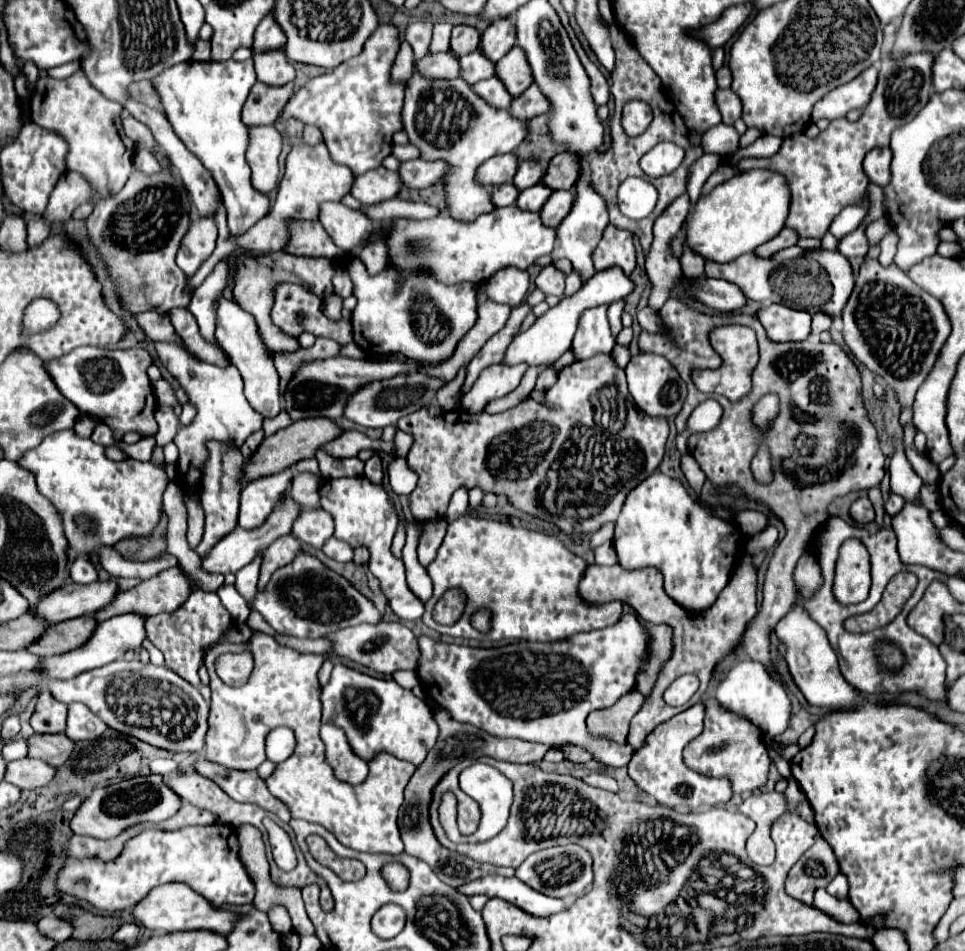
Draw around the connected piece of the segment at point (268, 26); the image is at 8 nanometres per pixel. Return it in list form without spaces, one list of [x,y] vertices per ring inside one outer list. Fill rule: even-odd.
[[[269,14],[255,30],[255,40],[253,40],[253,54],[263,52],[263,50],[279,50],[285,44],[285,34],[283,30],[275,24],[273,16]]]

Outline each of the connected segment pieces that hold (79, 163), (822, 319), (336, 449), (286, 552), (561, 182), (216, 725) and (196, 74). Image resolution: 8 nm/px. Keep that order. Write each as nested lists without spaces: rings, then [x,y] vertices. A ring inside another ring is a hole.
[[[81,70],[65,80],[45,76],[37,82],[37,92],[31,98],[31,120],[41,128],[61,134],[69,142],[69,154],[65,158],[67,170],[79,172],[95,192],[93,200],[75,208],[73,218],[77,220],[87,218],[93,212],[97,198],[107,198],[121,190],[133,172],[131,158],[135,144],[125,136],[119,114],[121,106],[117,106],[117,102],[109,102],[99,90],[95,90]]]
[[[815,312],[815,314],[813,314],[813,324],[811,324],[811,334],[817,336],[817,334],[821,334],[823,330],[829,330],[829,328],[831,328],[831,322],[833,322],[833,320],[831,320],[827,314]]]
[[[343,430],[335,440],[327,442],[323,448],[335,458],[349,458],[357,456],[357,452],[363,448],[379,448],[379,446],[381,446],[379,442],[367,438],[359,430]]]
[[[285,534],[281,538],[277,538],[277,542],[273,542],[263,556],[263,564],[261,564],[261,576],[259,576],[259,588],[263,588],[269,582],[269,576],[289,564],[297,552],[301,552],[301,542],[293,536],[293,534]]]
[[[555,154],[549,160],[549,166],[541,178],[541,184],[549,186],[551,190],[571,190],[577,176],[579,176],[579,166],[577,166],[577,156],[575,154]]]
[[[263,632],[253,634],[247,644],[217,644],[217,646],[213,646],[205,656],[205,668],[211,676],[211,712],[209,712],[209,726],[211,728],[209,728],[207,738],[205,738],[205,742],[207,742],[205,758],[211,762],[217,762],[221,766],[235,768],[235,770],[253,770],[265,762],[265,738],[267,738],[267,734],[279,726],[289,726],[295,734],[297,746],[295,746],[293,754],[287,758],[287,762],[277,764],[277,768],[273,770],[273,774],[269,776],[267,782],[269,782],[269,792],[289,808],[291,818],[321,824],[343,846],[355,848],[359,852],[401,854],[403,842],[401,842],[399,832],[397,832],[397,814],[399,814],[399,806],[403,804],[403,790],[405,790],[411,774],[415,772],[415,766],[411,762],[401,762],[389,754],[377,754],[377,758],[373,758],[369,762],[371,772],[363,784],[351,786],[351,784],[339,782],[333,776],[333,770],[325,762],[325,748],[323,748],[323,742],[321,742],[319,735],[322,716],[320,700],[322,687],[317,680],[317,670],[321,668],[321,664],[323,664],[323,656],[299,654],[291,648],[279,646],[271,636],[267,636]],[[245,648],[253,652],[255,668],[249,676],[249,682],[243,688],[231,688],[231,686],[223,684],[221,678],[215,674],[213,662],[219,654],[243,652]]]
[[[181,62],[177,66],[165,68],[157,74],[151,84],[159,94],[163,112],[171,122],[175,134],[185,142],[185,146],[211,170],[213,180],[227,206],[229,230],[231,234],[243,234],[269,214],[271,200],[267,194],[257,192],[251,186],[251,168],[245,160],[245,150],[249,146],[247,126],[241,122],[241,108],[247,100],[251,86],[257,82],[253,62]]]

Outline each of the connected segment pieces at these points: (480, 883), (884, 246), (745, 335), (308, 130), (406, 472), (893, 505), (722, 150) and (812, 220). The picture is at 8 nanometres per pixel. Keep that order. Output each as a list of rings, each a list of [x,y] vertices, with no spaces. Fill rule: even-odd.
[[[485,876],[477,878],[473,882],[467,882],[465,886],[459,886],[461,894],[475,896],[485,894],[489,898],[501,898],[505,902],[515,904],[517,908],[525,910],[527,914],[535,918],[549,918],[553,914],[559,914],[561,910],[567,910],[563,900],[549,898],[545,894],[537,894],[531,886],[525,886],[519,878],[503,878],[503,876]]]
[[[891,228],[891,230],[889,230],[889,232],[883,236],[883,240],[879,242],[879,246],[881,246],[879,262],[881,262],[883,266],[889,266],[889,264],[893,262],[895,250],[897,250],[897,232]]]
[[[739,324],[717,326],[711,330],[711,346],[723,358],[723,366],[719,370],[695,370],[692,372],[691,378],[697,389],[704,393],[721,394],[731,402],[745,398],[745,394],[749,394],[749,390],[751,390],[751,370],[759,358],[755,330],[749,326],[739,326]],[[697,376],[707,376],[707,384],[703,382],[703,378],[697,378]]]
[[[305,126],[303,128],[303,140],[305,140],[305,144],[319,144],[321,140],[323,140],[323,136],[321,136],[321,132],[315,128],[315,126]]]
[[[395,458],[389,468],[387,468],[387,474],[389,474],[389,484],[391,484],[391,490],[397,494],[397,496],[407,496],[415,484],[417,484],[417,474],[409,470],[405,458]]]
[[[891,494],[889,500],[887,500],[887,504],[885,504],[885,510],[887,510],[891,516],[895,516],[903,506],[905,506],[905,498],[899,496],[899,494]]]
[[[717,124],[703,134],[703,150],[717,152],[721,156],[729,156],[739,150],[739,134],[733,126]]]
[[[909,54],[901,60],[893,60],[885,56],[881,60],[879,82],[873,90],[873,98],[863,110],[863,116],[857,122],[849,120],[833,120],[825,132],[821,132],[815,140],[805,134],[795,134],[793,138],[785,138],[783,146],[775,156],[769,158],[745,158],[737,164],[739,172],[747,172],[753,168],[767,168],[779,172],[789,190],[791,204],[789,216],[785,220],[787,228],[793,228],[799,238],[823,238],[829,230],[833,218],[851,204],[859,204],[863,200],[869,178],[863,172],[863,158],[873,148],[889,146],[891,132],[909,120],[925,106],[931,94],[931,64],[933,54]]]

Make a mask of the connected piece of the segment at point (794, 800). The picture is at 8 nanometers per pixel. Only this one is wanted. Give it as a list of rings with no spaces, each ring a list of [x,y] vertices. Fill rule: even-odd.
[[[789,780],[789,786],[787,786],[787,796],[789,796],[789,806],[791,808],[795,808],[803,798],[805,798],[805,794],[801,792],[801,788],[799,788],[799,784],[795,782],[795,780]]]

